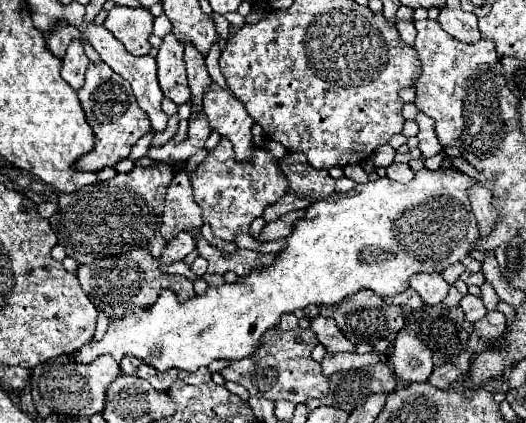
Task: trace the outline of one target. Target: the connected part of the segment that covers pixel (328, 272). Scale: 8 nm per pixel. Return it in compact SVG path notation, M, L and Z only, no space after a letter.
M424 168L408 184L378 178L376 182L356 184L344 194L334 192L306 208L306 218L296 222L294 232L286 238L286 248L276 254L272 266L254 270L248 278L240 278L234 284L208 288L204 296L194 296L186 302L178 302L172 290L164 290L154 306L148 310L136 308L124 318L110 320L108 332L100 342L88 342L72 356L76 362L88 364L102 354L110 354L116 362L130 354L142 358L158 372L170 368L196 372L214 360L246 358L256 350L262 334L274 328L286 312L306 308L308 304L338 304L360 288L370 288L382 298L394 296L410 286L410 276L418 272L442 272L446 266L470 254L470 246L478 238L478 224L468 198L468 190L474 184L474 178L456 168L440 168L434 172Z

